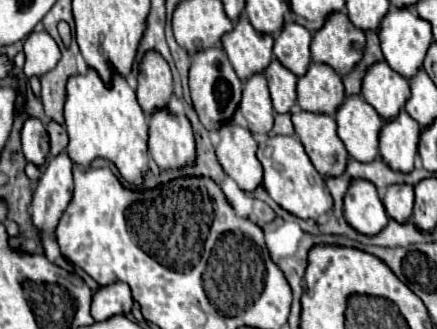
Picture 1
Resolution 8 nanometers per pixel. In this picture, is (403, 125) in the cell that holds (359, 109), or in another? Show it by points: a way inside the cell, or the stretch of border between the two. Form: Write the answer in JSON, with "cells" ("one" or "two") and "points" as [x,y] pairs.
{"cells":"two","points":[[380,158],[379,135],[381,129],[384,127],[385,121]]}

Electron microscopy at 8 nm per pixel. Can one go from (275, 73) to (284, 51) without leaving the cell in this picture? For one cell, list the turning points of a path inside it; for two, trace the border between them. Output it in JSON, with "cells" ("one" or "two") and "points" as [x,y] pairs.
{"cells":"two","points":[[275,59],[298,78]]}

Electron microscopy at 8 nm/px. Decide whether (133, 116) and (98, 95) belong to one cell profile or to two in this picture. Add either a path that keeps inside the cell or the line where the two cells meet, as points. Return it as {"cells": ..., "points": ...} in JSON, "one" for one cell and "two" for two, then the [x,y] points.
{"cells":"one","points":[[133,115]]}

